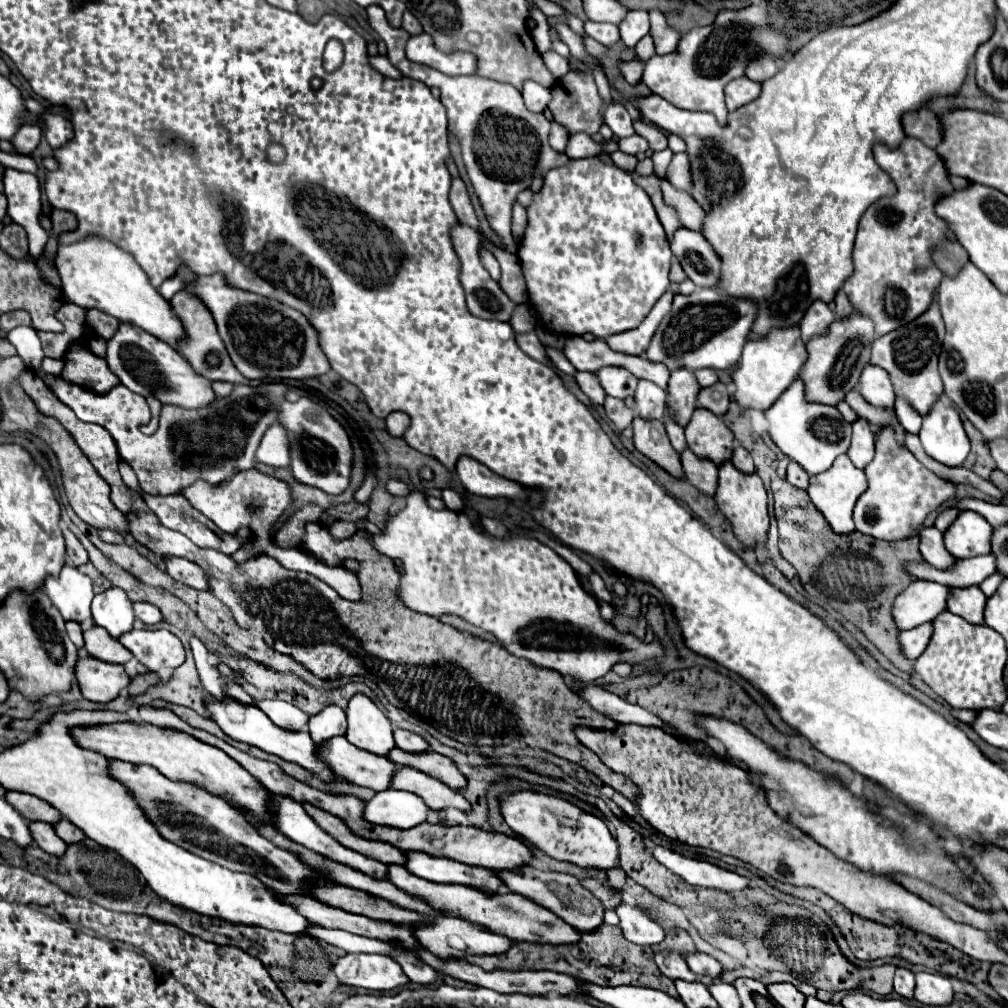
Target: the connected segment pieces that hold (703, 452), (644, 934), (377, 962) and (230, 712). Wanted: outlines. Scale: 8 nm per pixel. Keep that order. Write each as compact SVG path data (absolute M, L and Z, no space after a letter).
M696 408L690 424L686 426L688 448L698 456L714 462L716 466L730 462L734 452L734 436L728 426L712 412L704 408Z
M620 904L616 914L620 916L620 928L624 936L634 944L654 946L660 944L666 936L664 928L652 920L638 904Z
M346 954L334 962L332 970L340 984L378 992L394 990L410 982L394 960L378 954Z
M212 696L206 700L206 706L208 710L212 712L212 720L232 738L232 740L238 740L238 742L244 742L244 744L250 744L250 746L256 746L264 752L270 752L270 754L276 754L288 762L294 762L294 764L300 764L302 768L306 768L308 772L312 772L316 778L324 780L324 784L330 784L330 782L342 782L344 778L338 776L336 772L332 772L330 764L326 764L322 758L316 756L316 746L310 738L308 732L288 732L288 730L282 730L278 728L276 724L272 724L272 720L256 706L246 706L234 698L226 698L226 700L214 700Z

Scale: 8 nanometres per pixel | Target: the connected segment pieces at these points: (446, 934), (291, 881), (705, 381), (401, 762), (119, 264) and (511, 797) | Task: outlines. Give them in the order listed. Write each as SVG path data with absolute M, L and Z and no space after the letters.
M440 916L440 918L432 918L430 924L418 926L416 928L418 940L422 944L422 948L428 948L432 954L442 956L442 958L456 958L462 960L470 954L482 956L482 954L500 954L500 952L508 952L508 946L512 946L514 942L508 940L502 934L494 934L478 924L472 924L468 920L462 918L454 918L454 916Z
M110 760L110 774L130 790L132 798L146 810L148 818L166 840L202 856L204 860L216 862L232 872L252 874L284 896L314 896L312 888L322 880L336 884L336 880L322 868L304 862L290 848L276 846L260 836L258 830L240 812L232 812L222 798L190 784L172 782L152 766L134 766L122 760Z
M710 368L696 370L694 374L696 374L696 380L698 380L698 384L700 384L702 388L706 388L706 386L712 386L712 384L716 384L716 382L718 382L718 376L716 376L716 372L714 372L714 370L710 370Z
M394 748L388 754L388 760L392 760L398 766L410 766L416 768L440 782L444 782L446 786L450 786L452 790L464 790L466 788L466 778L464 774L456 768L456 764L436 752L424 752L424 754L408 754L402 752L400 748Z
M88 236L74 244L58 244L54 264L62 278L62 294L66 302L78 304L84 310L96 308L122 322L132 322L174 348L184 338L182 324L172 312L170 302L166 302L148 282L136 260L110 240Z
M516 792L502 796L500 808L504 820L518 836L556 860L566 860L580 868L596 870L610 870L620 866L618 842L614 840L614 836L610 836L604 820L576 808L566 800L544 796L538 792Z

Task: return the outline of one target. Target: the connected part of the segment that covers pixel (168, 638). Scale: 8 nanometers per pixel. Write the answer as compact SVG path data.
M132 630L120 636L120 644L152 672L160 668L174 670L184 664L184 646L168 630Z

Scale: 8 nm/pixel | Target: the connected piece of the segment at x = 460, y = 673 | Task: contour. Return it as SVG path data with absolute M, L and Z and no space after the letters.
M26 368L18 382L44 416L56 418L70 432L96 472L108 482L110 500L128 520L126 532L156 556L176 556L198 564L208 576L208 592L220 598L232 612L236 624L256 628L270 648L294 658L322 680L340 676L364 676L374 680L392 706L406 710L452 740L468 746L504 746L506 738L524 740L530 748L542 748L586 768L630 802L636 798L636 786L628 778L604 768L596 754L584 748L574 734L576 726L614 730L618 722L596 712L564 684L558 672L536 668L528 660L510 656L498 644L480 640L432 616L406 608L396 598L400 574L392 558L372 548L368 532L358 530L352 538L334 540L326 524L306 524L300 544L302 550L310 552L320 562L330 562L330 566L344 566L348 558L358 560L358 582L362 586L362 598L358 602L340 598L336 590L316 576L286 570L272 556L256 556L236 564L218 550L198 548L184 534L164 528L158 516L144 504L144 498L122 482L116 442L104 428L76 420L74 412L56 400L52 390L32 368Z

